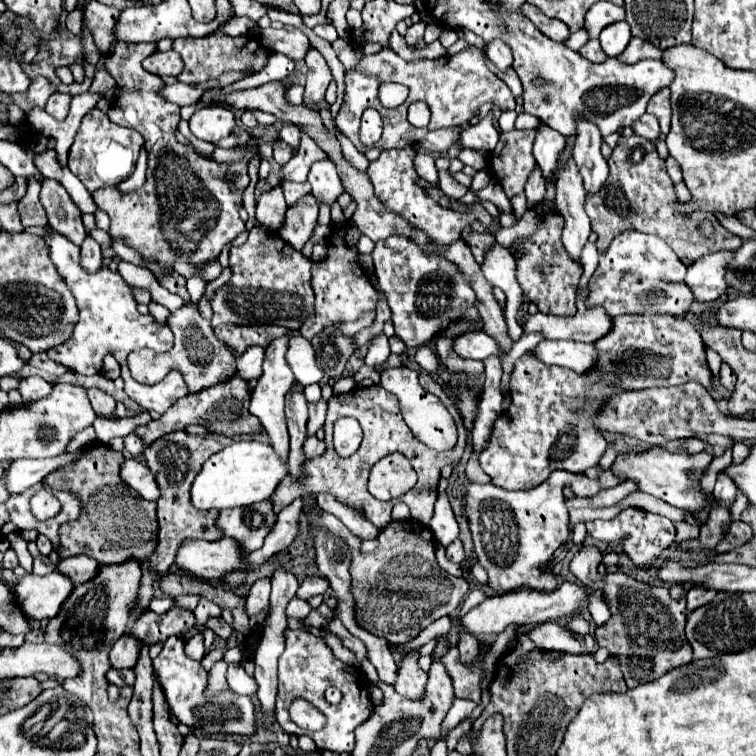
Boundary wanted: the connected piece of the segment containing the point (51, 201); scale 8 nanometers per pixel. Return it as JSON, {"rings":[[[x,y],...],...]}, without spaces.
{"rings":[[[50,178],[42,180],[40,202],[48,214],[48,224],[56,228],[62,236],[66,236],[74,244],[82,244],[86,238],[86,230],[82,226],[82,212],[72,202],[66,188]]]}

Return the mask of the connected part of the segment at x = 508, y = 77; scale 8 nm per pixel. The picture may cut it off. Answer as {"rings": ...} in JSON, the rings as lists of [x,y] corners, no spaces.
{"rings":[[[488,58],[486,59],[486,65],[492,70],[492,72],[494,72],[494,74],[506,83],[515,97],[522,95],[522,83],[513,68],[510,68],[510,70],[507,70],[506,72],[500,72],[500,70],[496,69]]]}

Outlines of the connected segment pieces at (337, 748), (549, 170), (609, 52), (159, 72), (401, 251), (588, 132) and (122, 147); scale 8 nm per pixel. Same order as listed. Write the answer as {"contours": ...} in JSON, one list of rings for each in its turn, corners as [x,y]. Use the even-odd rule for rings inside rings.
{"contours":[[[[286,630],[286,648],[280,654],[278,660],[278,702],[276,702],[276,716],[278,724],[288,732],[288,734],[308,734],[320,750],[330,750],[330,752],[352,752],[354,746],[354,730],[358,724],[362,724],[370,714],[372,714],[372,700],[368,692],[370,684],[358,666],[348,666],[342,660],[338,660],[332,650],[326,646],[326,642],[320,636],[314,636],[304,630]],[[328,686],[336,686],[342,692],[342,702],[332,706],[324,700],[324,690]],[[294,698],[306,698],[312,702],[326,718],[328,724],[320,732],[308,732],[296,726],[290,716],[288,708]]],[[[546,124],[538,126],[538,136],[534,142],[534,158],[538,162],[538,168],[542,170],[542,176],[546,182],[552,180],[552,174],[556,172],[560,164],[560,156],[566,150],[566,138],[552,130]]],[[[626,22],[610,24],[600,32],[600,44],[602,44],[606,56],[610,56],[610,58],[622,54],[624,48],[628,46],[630,38],[632,38],[632,32]]],[[[174,50],[168,52],[154,52],[142,62],[144,70],[156,74],[156,76],[178,76],[182,72],[182,60]]],[[[388,236],[386,240],[376,242],[372,260],[374,274],[392,310],[394,330],[408,348],[418,348],[424,342],[430,342],[442,328],[446,328],[446,324],[450,324],[450,320],[458,320],[466,308],[476,306],[476,294],[460,268],[438,254],[424,252],[408,236]]],[[[580,118],[572,158],[582,174],[584,190],[588,194],[598,192],[608,176],[608,162],[600,152],[600,144],[602,144],[602,136],[598,128],[588,120]]],[[[90,110],[74,138],[74,144],[68,154],[68,168],[80,178],[90,194],[103,186],[116,186],[127,179],[133,172],[140,150],[145,140],[136,130],[122,128],[108,120],[100,110]]]]}

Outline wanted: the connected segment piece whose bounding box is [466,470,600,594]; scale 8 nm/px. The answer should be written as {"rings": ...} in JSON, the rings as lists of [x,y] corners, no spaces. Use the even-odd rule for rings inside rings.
{"rings":[[[552,472],[546,482],[532,490],[504,490],[494,484],[472,484],[468,488],[468,524],[476,548],[476,556],[488,572],[488,586],[506,594],[518,588],[556,590],[554,576],[544,574],[540,566],[550,560],[554,550],[570,538],[568,508],[564,488],[570,486],[577,497],[593,497],[598,492],[598,478],[572,472]]]}

